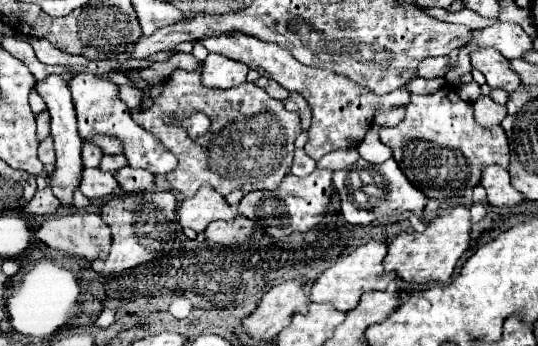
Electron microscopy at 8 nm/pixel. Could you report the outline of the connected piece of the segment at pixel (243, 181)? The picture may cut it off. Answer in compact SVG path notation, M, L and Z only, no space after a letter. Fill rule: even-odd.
M176 68L150 108L134 108L130 112L146 132L158 136L178 158L176 170L168 172L166 180L184 196L194 196L204 184L212 184L222 196L232 190L274 190L290 170L294 140L302 132L294 112L288 112L282 102L270 98L256 84L246 82L226 92L208 90L200 84L200 70L186 72ZM196 112L204 112L212 120L210 134L190 138L184 128L172 124L172 118L186 118Z

